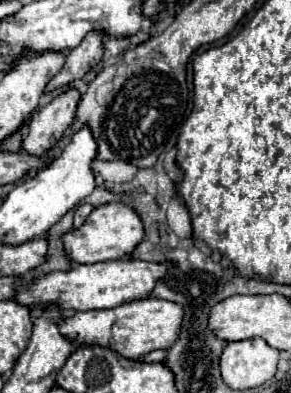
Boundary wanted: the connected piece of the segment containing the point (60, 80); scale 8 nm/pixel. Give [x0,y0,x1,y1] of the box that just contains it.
[46,31,102,93]

